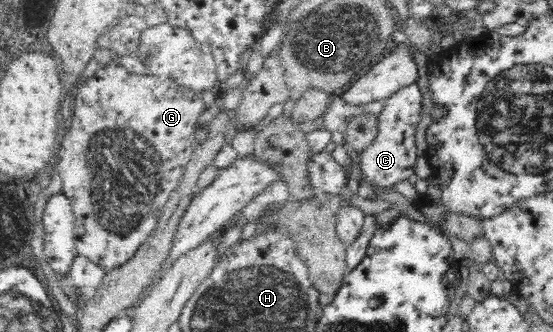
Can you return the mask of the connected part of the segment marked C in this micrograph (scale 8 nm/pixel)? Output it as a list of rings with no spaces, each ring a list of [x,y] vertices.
[[[416,83],[400,88],[388,97],[378,116],[378,135],[375,141],[361,153],[362,184],[379,186],[393,181],[407,180],[415,173],[418,160],[416,131],[422,117],[422,91]]]

